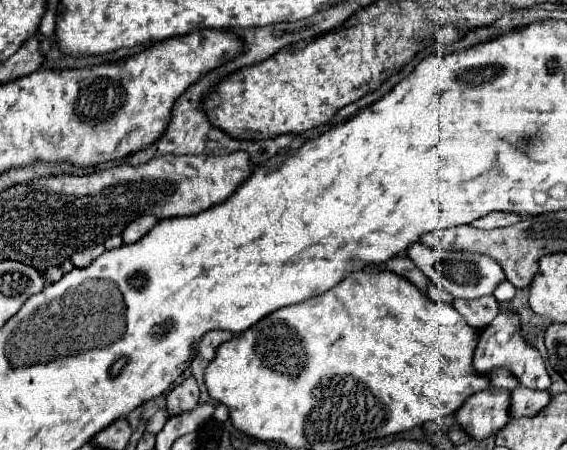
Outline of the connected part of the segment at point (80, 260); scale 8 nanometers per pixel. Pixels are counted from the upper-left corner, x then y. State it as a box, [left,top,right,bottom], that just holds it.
[71,245,105,267]

